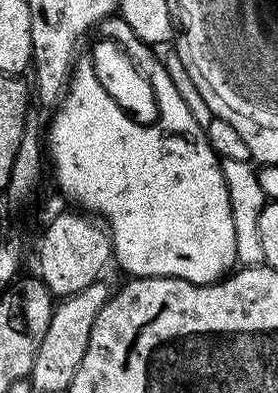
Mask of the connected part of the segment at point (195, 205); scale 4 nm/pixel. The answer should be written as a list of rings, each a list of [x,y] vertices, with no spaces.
[[[119,17],[119,39],[131,43],[131,51],[139,55],[139,63],[151,71],[151,79],[159,87],[159,103],[163,103],[163,123],[159,127],[147,127],[147,131],[135,127],[135,123],[127,123],[119,115],[118,98],[105,87],[99,87],[97,77],[92,77],[87,67],[73,67],[67,90],[59,106],[54,108],[51,128],[48,126],[45,131],[45,155],[48,160],[51,158],[55,183],[71,202],[68,204],[102,220],[111,236],[114,262],[119,262],[128,276],[164,275],[190,283],[214,283],[237,263],[237,229],[224,164],[209,145],[204,124],[199,124],[170,73],[159,64],[148,44],[136,41],[131,26],[122,17]]]

